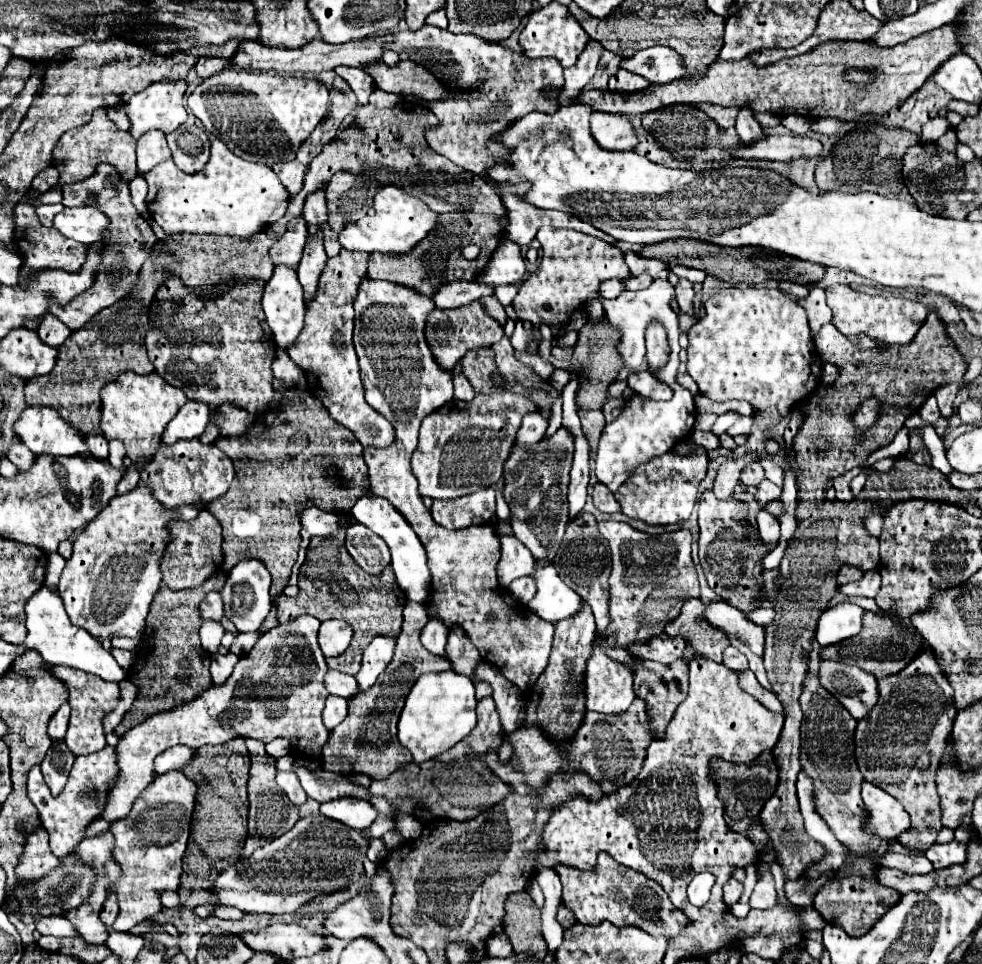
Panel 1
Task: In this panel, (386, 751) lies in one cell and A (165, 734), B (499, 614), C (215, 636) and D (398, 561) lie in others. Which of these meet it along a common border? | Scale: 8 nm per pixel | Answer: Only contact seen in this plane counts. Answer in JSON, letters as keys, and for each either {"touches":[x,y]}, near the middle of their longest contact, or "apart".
{"A":{"touches":[325,744]},"B":{"touches":[426,608]},"C":"apart","D":{"touches":[414,601]}}

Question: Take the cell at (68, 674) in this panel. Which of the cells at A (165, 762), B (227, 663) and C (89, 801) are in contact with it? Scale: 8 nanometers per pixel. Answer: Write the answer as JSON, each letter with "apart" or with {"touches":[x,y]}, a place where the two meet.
{"A":"apart","B":"apart","C":{"touches":[90,753]}}

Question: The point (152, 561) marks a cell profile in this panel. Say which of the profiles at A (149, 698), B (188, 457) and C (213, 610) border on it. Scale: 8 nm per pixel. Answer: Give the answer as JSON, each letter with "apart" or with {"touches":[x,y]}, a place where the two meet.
{"A":{"touches":[149,609]},"B":{"touches":[161,504]},"C":"apart"}

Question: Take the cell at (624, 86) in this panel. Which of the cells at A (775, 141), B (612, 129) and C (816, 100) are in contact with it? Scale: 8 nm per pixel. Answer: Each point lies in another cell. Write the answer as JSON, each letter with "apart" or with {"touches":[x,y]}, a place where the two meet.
{"A":"apart","B":"apart","C":{"touches":[627,92]}}

